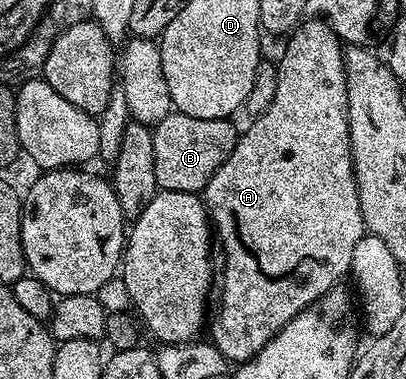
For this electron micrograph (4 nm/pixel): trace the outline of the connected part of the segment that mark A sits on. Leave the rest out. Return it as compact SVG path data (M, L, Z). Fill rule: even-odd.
M325 19L303 20L287 41L282 58L276 61L278 82L271 106L247 124L232 155L204 190L217 244L219 241L226 252L226 266L220 269L222 302L218 314L213 314L209 322L208 337L230 363L252 359L300 311L335 288L341 282L338 280L350 273L352 251L367 232L354 178L354 160L350 158L343 42Z

